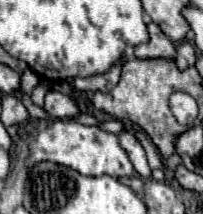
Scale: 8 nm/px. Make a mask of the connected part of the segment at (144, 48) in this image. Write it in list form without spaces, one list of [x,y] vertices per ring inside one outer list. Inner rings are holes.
[[[148,23],[148,31],[150,31],[150,41],[144,45],[134,47],[134,53],[138,59],[174,59],[176,55],[176,47],[174,43],[160,31],[160,27],[156,23]]]

